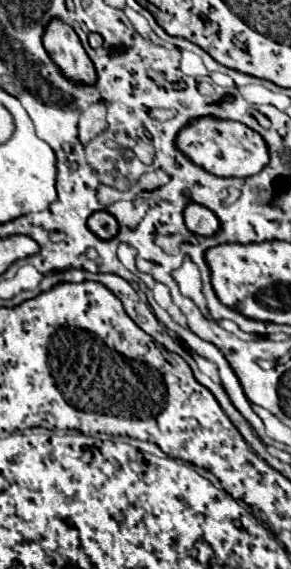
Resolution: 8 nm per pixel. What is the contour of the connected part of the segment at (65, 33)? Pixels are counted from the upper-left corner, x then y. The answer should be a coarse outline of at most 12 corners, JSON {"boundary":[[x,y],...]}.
{"boundary":[[62,19],[44,31],[44,47],[60,71],[94,83],[96,71],[76,31]]}

